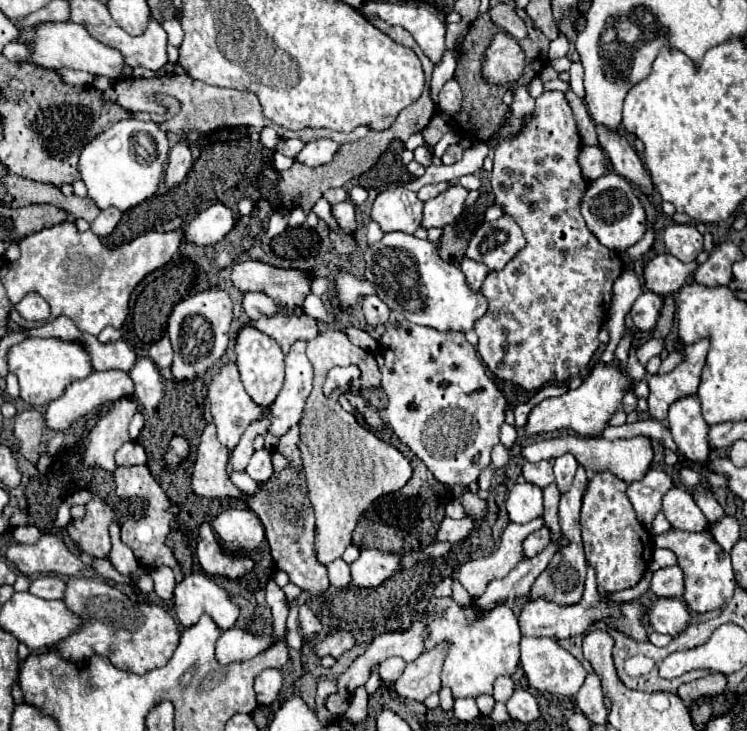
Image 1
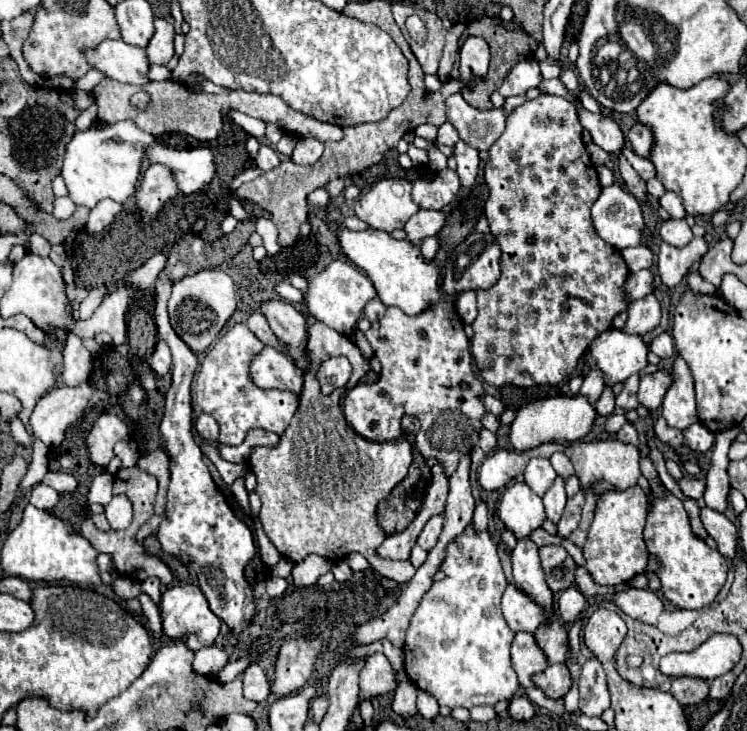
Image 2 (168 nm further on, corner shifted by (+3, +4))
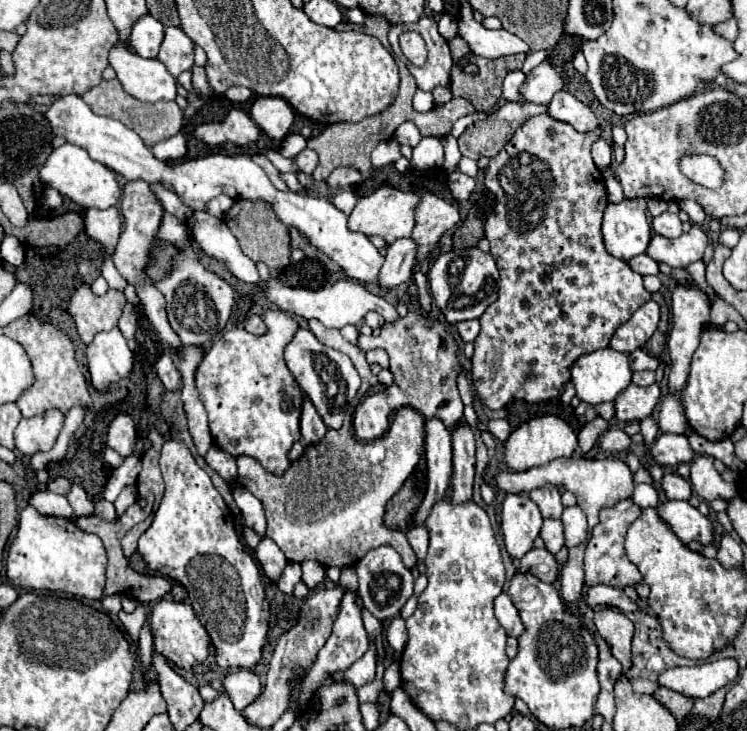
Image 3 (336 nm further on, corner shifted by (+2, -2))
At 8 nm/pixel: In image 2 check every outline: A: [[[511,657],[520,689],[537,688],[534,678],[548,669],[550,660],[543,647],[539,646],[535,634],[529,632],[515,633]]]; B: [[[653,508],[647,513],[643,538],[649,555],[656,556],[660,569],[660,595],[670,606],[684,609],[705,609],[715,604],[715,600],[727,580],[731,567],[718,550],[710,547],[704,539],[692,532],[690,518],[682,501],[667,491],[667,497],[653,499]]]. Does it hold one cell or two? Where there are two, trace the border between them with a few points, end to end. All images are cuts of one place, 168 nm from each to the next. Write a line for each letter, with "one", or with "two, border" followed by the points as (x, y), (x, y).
A: one
B: one

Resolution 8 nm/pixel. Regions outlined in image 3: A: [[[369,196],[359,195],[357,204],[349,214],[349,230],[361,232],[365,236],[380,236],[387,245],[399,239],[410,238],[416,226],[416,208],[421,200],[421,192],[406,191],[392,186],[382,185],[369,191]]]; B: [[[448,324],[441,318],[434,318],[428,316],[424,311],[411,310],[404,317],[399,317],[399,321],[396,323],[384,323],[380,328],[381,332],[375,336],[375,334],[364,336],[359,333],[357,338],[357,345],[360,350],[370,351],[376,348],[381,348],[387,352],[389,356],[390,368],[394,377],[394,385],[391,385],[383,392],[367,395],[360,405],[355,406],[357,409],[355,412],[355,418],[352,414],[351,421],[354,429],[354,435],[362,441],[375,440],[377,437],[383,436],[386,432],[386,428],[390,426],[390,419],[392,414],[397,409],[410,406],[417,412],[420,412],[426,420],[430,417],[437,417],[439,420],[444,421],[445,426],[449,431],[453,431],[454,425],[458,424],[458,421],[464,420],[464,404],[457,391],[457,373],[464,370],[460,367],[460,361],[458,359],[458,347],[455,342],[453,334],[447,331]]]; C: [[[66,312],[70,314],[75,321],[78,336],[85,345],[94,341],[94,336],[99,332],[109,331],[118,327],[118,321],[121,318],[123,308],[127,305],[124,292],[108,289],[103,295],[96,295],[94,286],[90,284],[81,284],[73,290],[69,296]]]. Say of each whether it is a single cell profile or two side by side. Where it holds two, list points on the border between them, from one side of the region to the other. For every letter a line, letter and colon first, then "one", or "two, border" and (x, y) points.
A: one
B: one
C: one

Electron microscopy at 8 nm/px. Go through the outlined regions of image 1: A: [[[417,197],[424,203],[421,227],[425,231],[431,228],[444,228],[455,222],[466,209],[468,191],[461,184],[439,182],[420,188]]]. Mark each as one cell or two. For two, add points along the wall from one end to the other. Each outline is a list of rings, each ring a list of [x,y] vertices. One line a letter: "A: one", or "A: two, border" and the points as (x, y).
A: two, border (451, 185), (437, 195), (424, 203)

